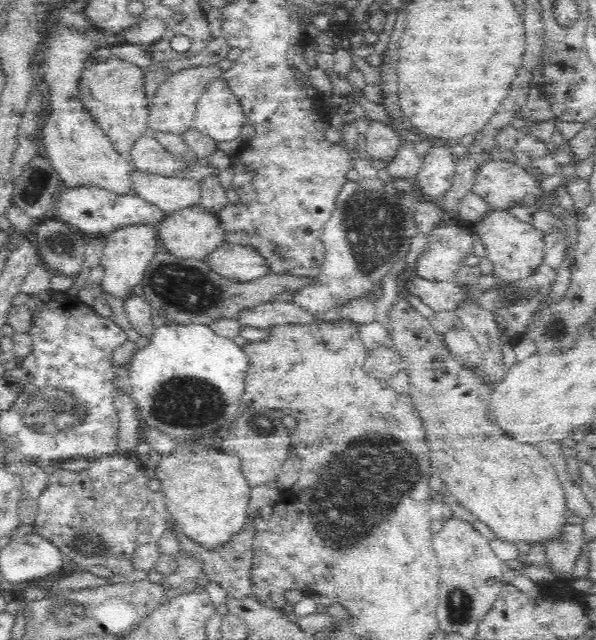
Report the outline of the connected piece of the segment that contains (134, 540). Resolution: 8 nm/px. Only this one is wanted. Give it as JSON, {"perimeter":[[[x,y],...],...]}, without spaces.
{"perimeter":[[[111,453],[96,457],[81,472],[59,467],[48,476],[45,490],[39,495],[38,511],[33,522],[35,533],[51,541],[79,569],[85,565],[101,564],[115,574],[129,575],[133,571],[129,561],[131,554],[144,544],[156,543],[165,532],[166,520],[171,517],[161,493],[149,489],[147,482],[151,477],[135,457]]]}

